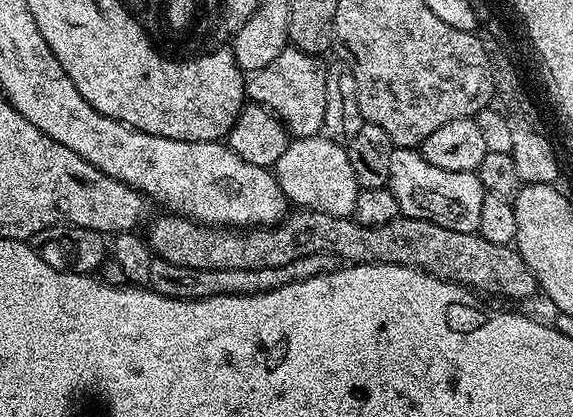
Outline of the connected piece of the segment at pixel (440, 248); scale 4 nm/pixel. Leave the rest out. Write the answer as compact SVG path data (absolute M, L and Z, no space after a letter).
M298 208L282 221L268 227L214 227L199 225L188 217L161 215L147 232L149 248L160 260L192 269L247 271L259 267L283 267L303 255L330 253L354 265L406 265L422 269L432 277L453 281L470 291L494 293L525 301L538 292L535 275L523 263L513 245L500 245L483 239L481 234L451 231L430 221L399 215L387 223L361 225L352 216L327 215L323 211Z

